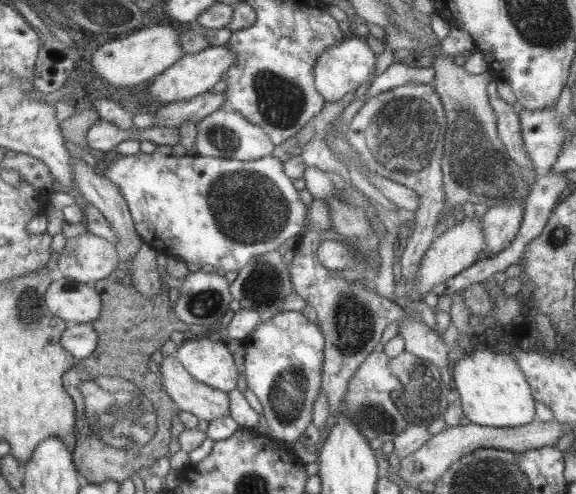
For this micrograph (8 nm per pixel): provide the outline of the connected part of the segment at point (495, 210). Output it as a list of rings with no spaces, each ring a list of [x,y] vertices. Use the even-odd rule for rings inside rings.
[[[524,200],[521,203],[517,201],[503,201],[500,205],[492,206],[486,209],[482,214],[482,231],[485,239],[485,255],[489,258],[499,254],[503,247],[509,246],[509,242],[517,234],[522,216],[524,213]]]

